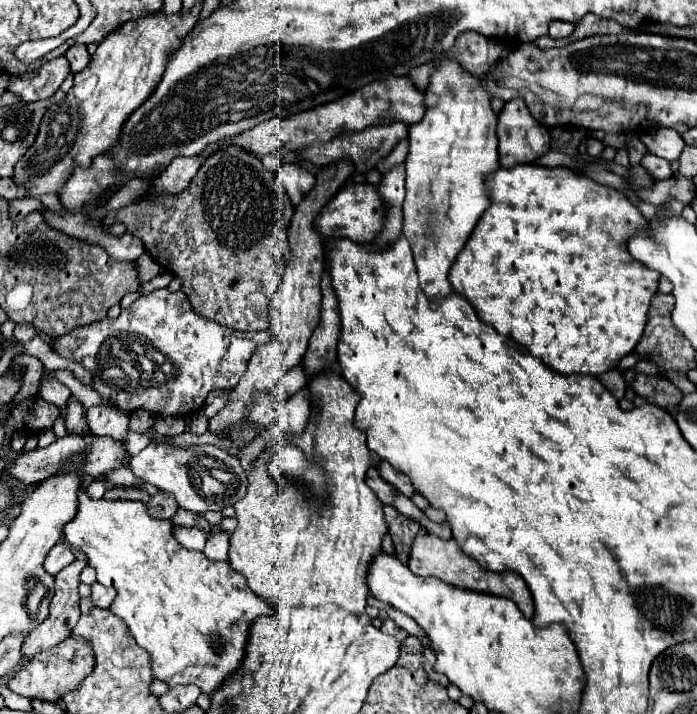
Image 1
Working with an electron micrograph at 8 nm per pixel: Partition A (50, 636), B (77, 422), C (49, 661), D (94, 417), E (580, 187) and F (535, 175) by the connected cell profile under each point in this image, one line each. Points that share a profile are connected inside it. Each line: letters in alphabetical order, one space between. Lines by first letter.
A
B
C
D
E F

